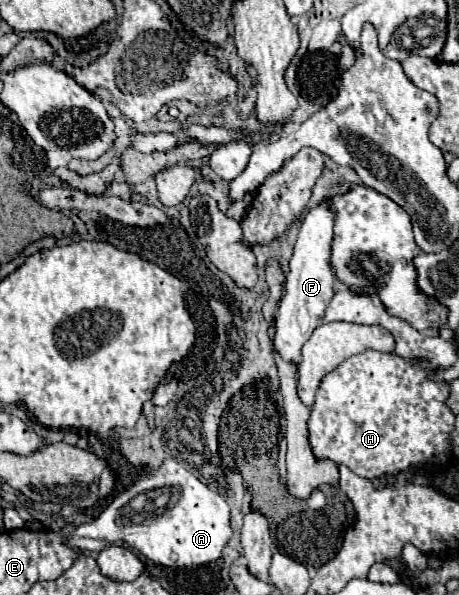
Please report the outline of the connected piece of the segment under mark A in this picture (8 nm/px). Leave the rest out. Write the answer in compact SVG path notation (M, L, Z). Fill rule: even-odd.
M168 459L164 461L162 467L158 467L152 473L142 475L140 479L134 481L132 487L124 489L116 499L106 507L106 511L84 525L76 525L74 531L66 537L64 545L74 547L74 549L88 549L88 551L102 551L108 547L112 541L126 541L132 549L140 551L146 559L164 565L164 567L198 567L210 561L218 561L222 557L222 549L232 537L232 527L230 527L230 507L228 503L208 489L202 481L198 481L190 471L186 471L178 461Z

